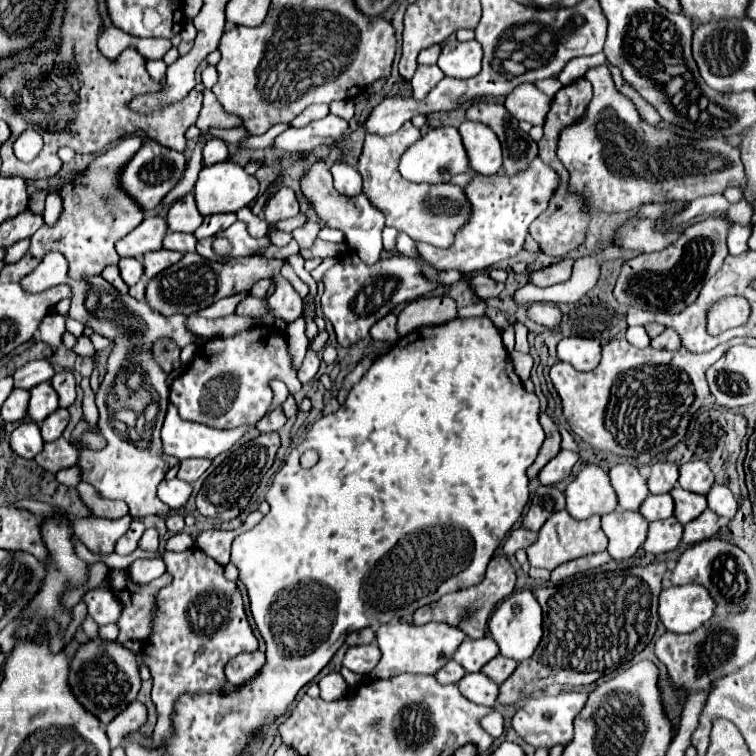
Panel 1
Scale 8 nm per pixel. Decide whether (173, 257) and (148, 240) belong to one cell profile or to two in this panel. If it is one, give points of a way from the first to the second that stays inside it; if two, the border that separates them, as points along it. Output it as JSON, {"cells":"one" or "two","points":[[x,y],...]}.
{"cells":"two","points":[[142,260],[144,254],[147,254],[148,252],[155,252],[161,250],[163,247]]}

